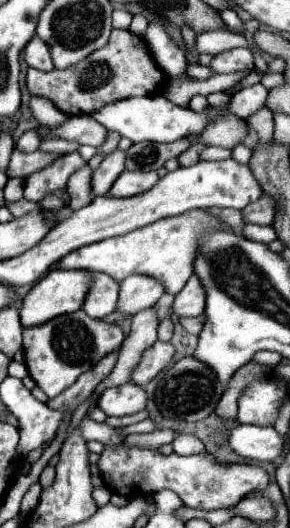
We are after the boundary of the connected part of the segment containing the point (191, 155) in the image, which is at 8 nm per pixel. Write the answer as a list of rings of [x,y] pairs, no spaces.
[[[195,136],[195,144],[193,144],[187,152],[183,152],[183,154],[177,158],[179,166],[191,166],[191,164],[199,162],[199,154],[201,154],[201,150],[203,150],[203,148],[205,148],[205,146],[203,146],[203,144],[199,144],[199,142],[197,142],[197,136]]]

